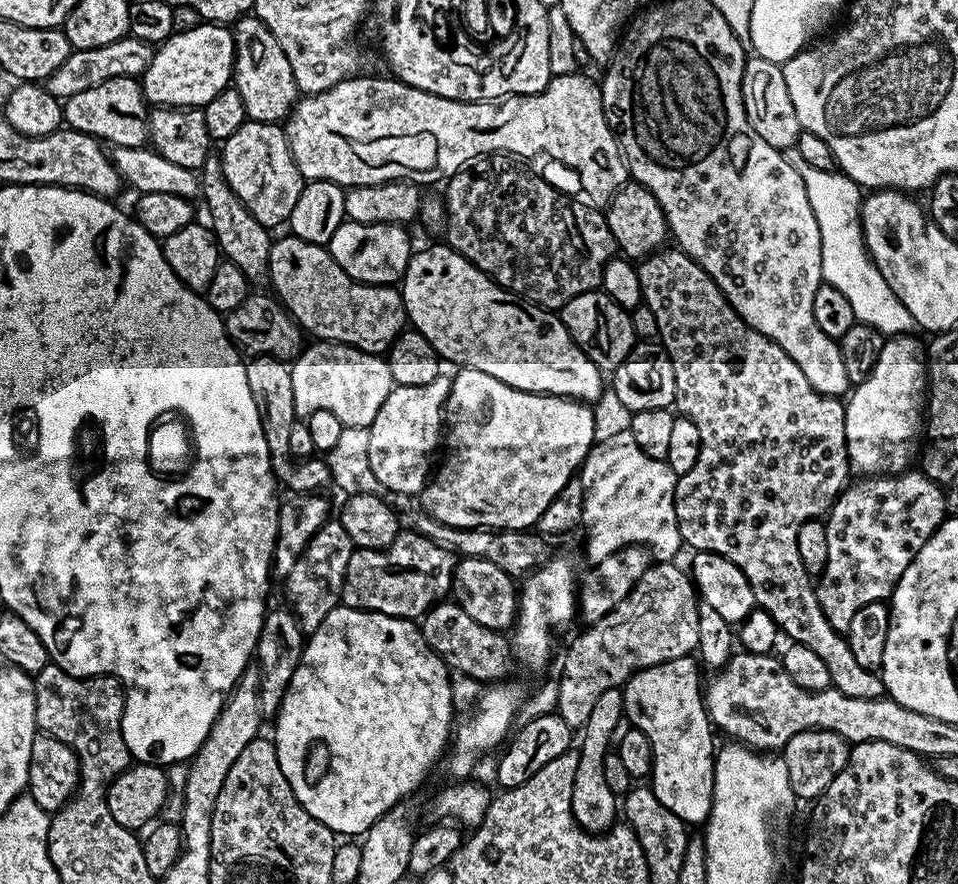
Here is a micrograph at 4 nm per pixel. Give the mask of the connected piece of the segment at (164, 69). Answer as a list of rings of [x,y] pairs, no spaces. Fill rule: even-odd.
[[[196,22],[193,28],[185,32],[173,31],[172,35],[152,53],[152,61],[142,75],[144,99],[152,106],[165,108],[203,108],[214,94],[232,84],[232,63],[236,47],[232,37],[232,28],[215,22]]]

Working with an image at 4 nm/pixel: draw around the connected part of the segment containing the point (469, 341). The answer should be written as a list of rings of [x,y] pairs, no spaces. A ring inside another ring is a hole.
[[[443,243],[440,244],[434,245],[433,248],[424,248],[421,252],[420,249],[413,251],[412,257],[408,259],[408,265],[404,271],[402,293],[407,323],[415,331],[424,335],[426,342],[430,342],[430,346],[434,346],[434,350],[441,358],[445,361],[453,360],[456,366],[482,370],[486,374],[490,374],[494,378],[498,378],[502,382],[506,382],[523,392],[543,392],[545,396],[564,396],[568,400],[579,400],[581,402],[593,402],[592,400],[598,399],[603,392],[606,392],[605,373],[594,362],[590,362],[590,358],[576,345],[574,338],[570,338],[566,326],[561,322],[559,315],[555,311],[539,308],[538,305],[531,304],[529,300],[525,300],[523,296],[517,296],[516,293],[508,291],[507,288],[501,288],[485,272],[478,271],[465,256],[458,254],[453,248],[447,247]]]

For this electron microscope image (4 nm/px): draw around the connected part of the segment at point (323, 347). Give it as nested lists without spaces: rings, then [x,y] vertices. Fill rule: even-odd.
[[[310,344],[290,364],[297,417],[307,418],[314,410],[330,410],[345,428],[368,429],[374,418],[378,418],[382,402],[386,402],[394,387],[387,359],[383,355],[364,353],[348,344]]]

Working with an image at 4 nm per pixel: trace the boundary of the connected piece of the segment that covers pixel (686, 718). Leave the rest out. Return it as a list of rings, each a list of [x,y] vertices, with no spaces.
[[[691,654],[642,669],[629,677],[622,688],[627,723],[650,738],[652,793],[670,814],[688,826],[707,821],[714,794],[714,725],[704,706],[700,672],[701,665]]]

